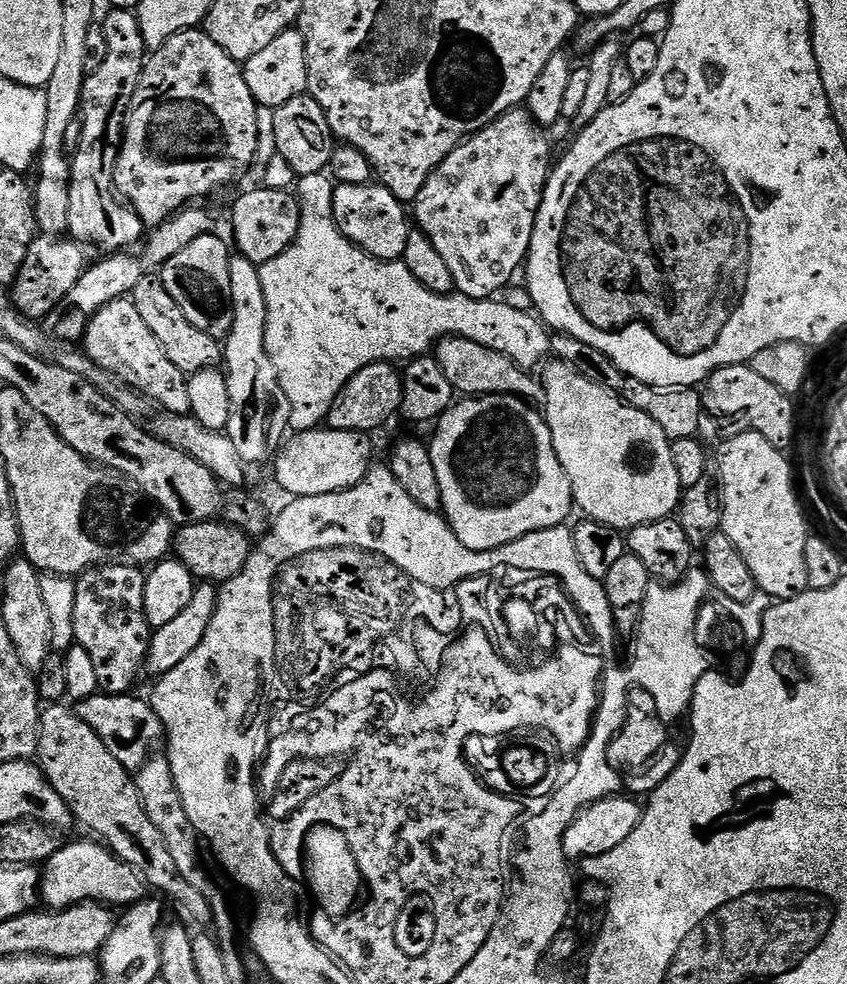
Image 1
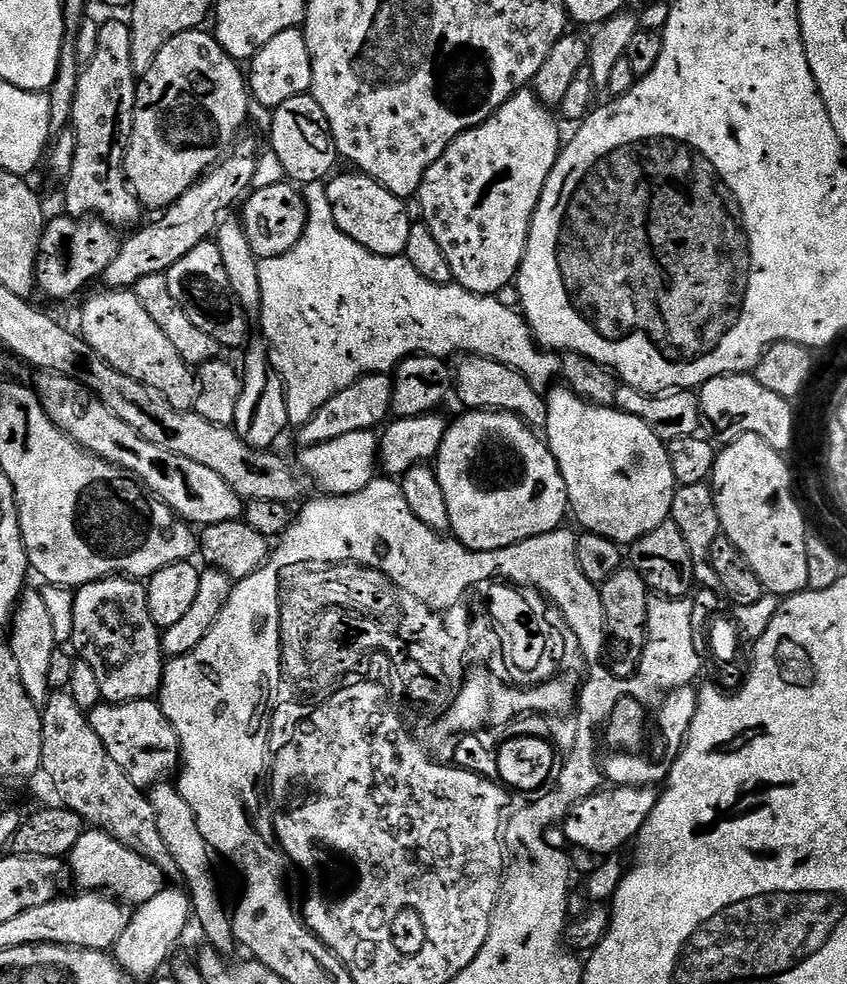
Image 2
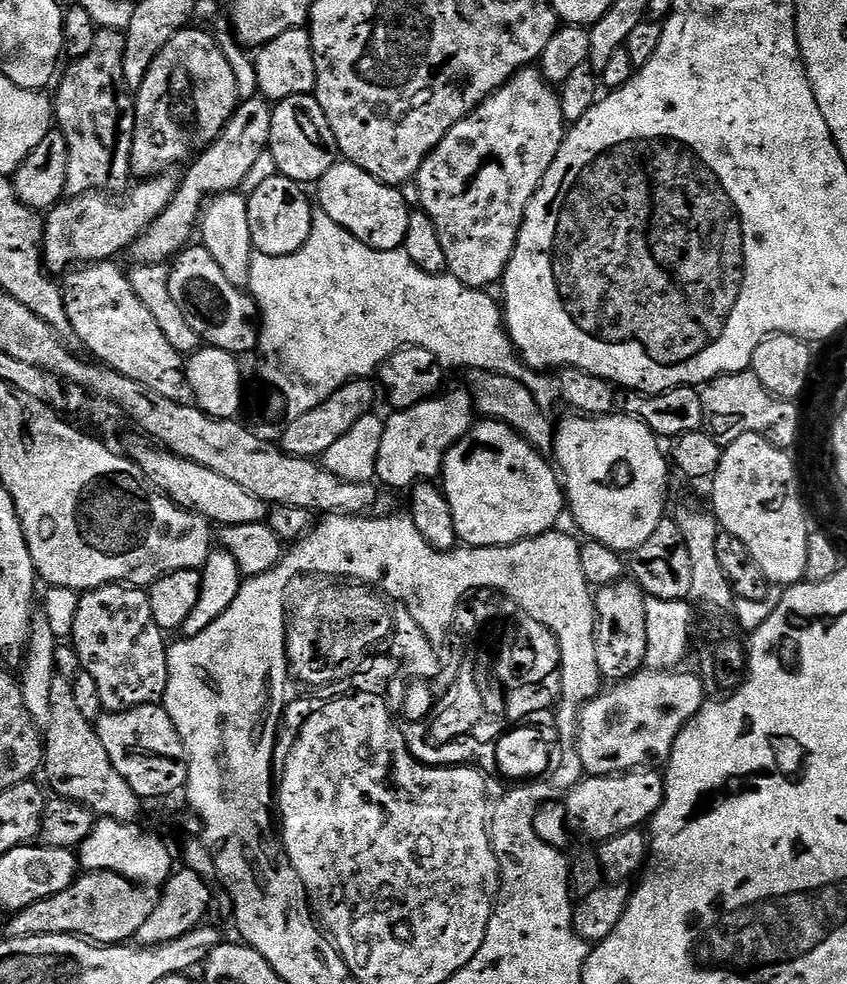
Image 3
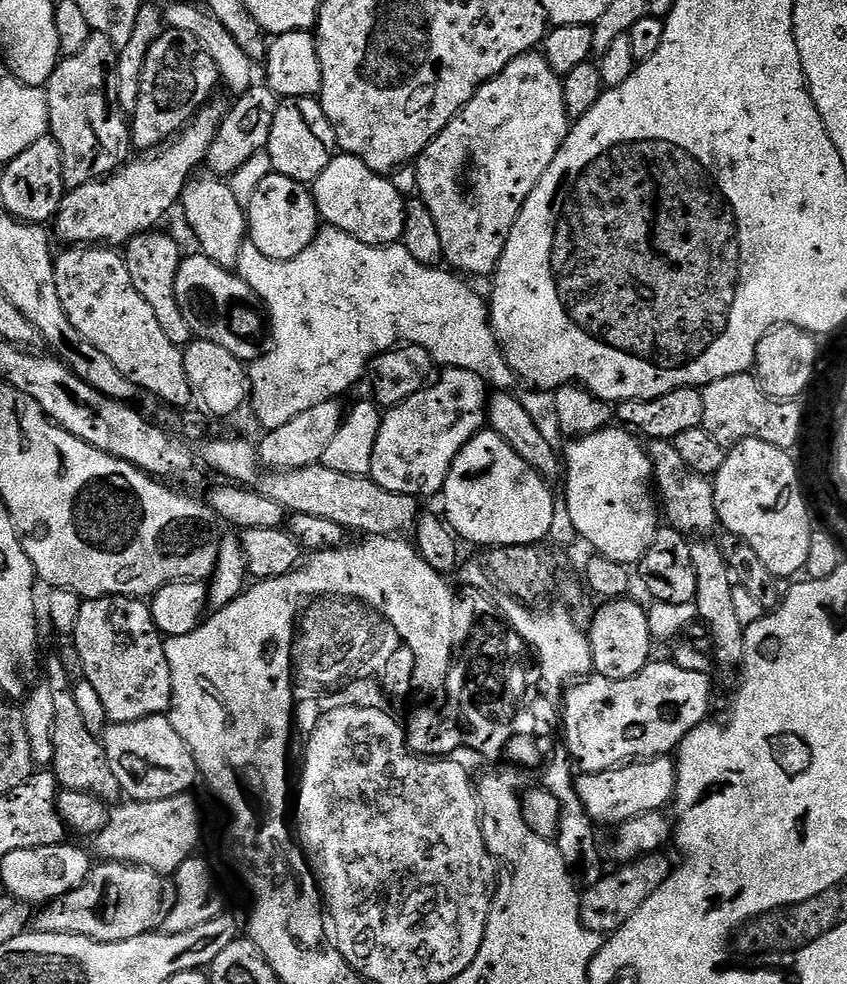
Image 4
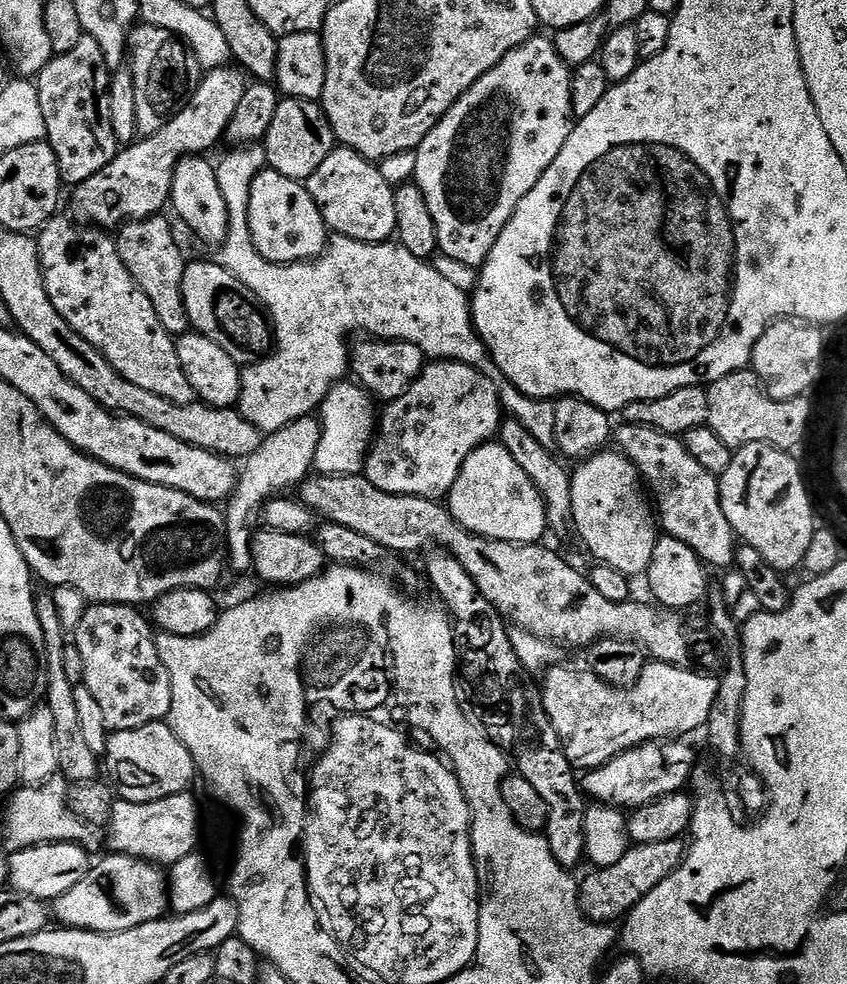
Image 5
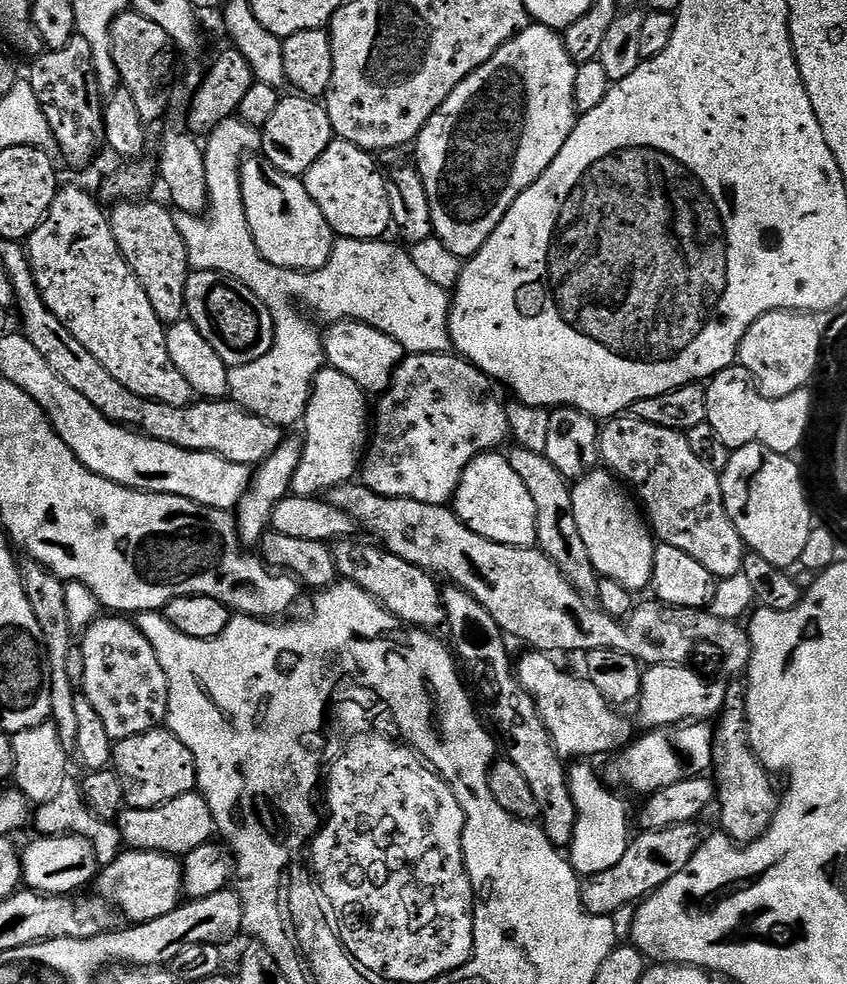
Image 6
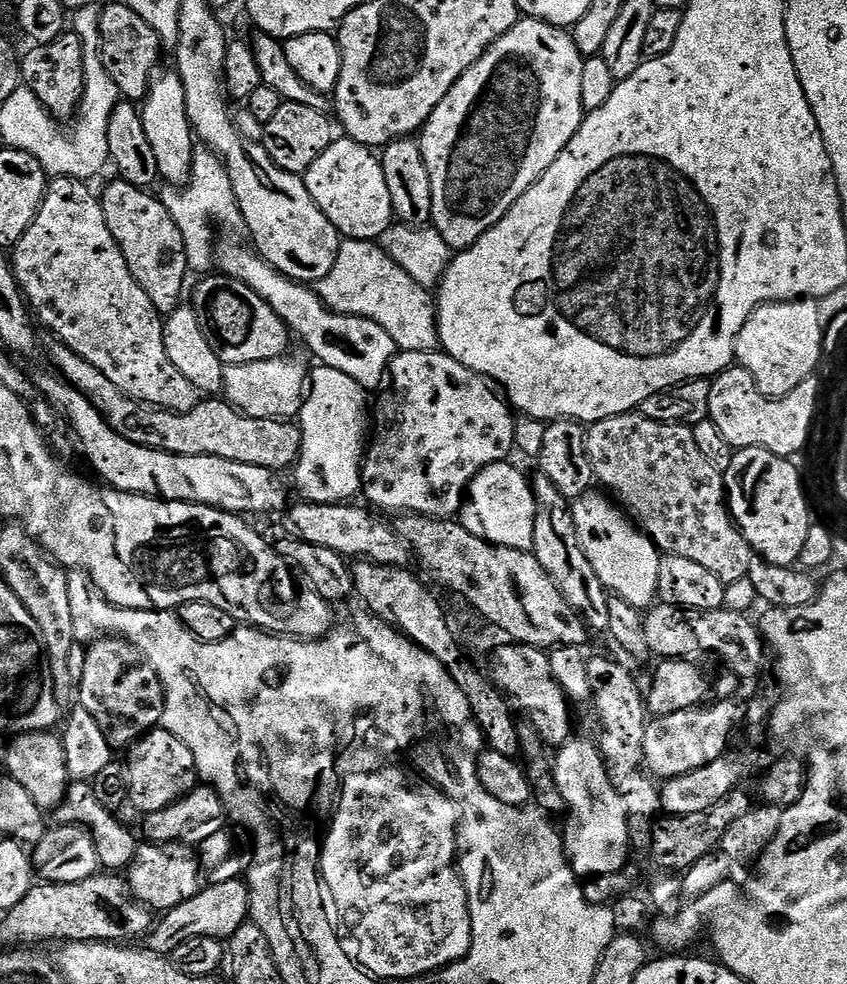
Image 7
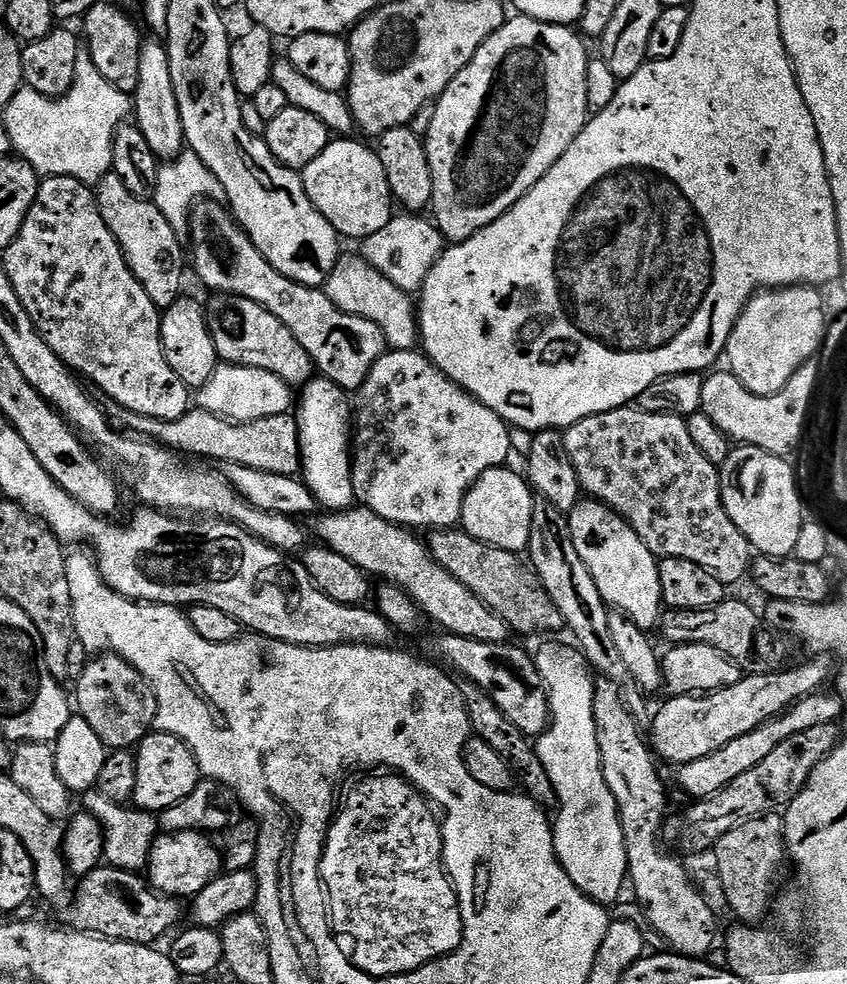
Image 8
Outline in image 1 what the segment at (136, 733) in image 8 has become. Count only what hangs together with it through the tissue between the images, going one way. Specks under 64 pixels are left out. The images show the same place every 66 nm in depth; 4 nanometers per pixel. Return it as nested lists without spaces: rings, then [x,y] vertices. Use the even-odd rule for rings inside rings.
[[[102,564],[75,577],[75,643],[90,656],[103,695],[131,693],[140,672],[142,676],[145,671],[154,631],[144,613],[145,579],[145,573],[130,564]]]

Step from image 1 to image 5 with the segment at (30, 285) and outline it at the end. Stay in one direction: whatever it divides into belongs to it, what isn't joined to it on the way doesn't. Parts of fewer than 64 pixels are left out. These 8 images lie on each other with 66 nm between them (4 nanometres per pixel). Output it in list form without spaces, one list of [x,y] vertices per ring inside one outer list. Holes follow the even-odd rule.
[[[225,66],[205,71],[187,104],[173,120],[158,134],[145,136],[135,142],[121,147],[115,158],[106,166],[106,170],[98,170],[94,178],[86,178],[86,182],[75,185],[72,196],[72,208],[75,219],[81,224],[95,226],[101,230],[116,230],[129,220],[145,220],[151,216],[159,216],[169,207],[174,186],[174,170],[178,162],[185,156],[204,156],[221,139],[225,139],[230,118],[234,118],[234,110],[238,110],[238,102],[242,102],[242,94],[246,94],[250,80],[239,67]]]

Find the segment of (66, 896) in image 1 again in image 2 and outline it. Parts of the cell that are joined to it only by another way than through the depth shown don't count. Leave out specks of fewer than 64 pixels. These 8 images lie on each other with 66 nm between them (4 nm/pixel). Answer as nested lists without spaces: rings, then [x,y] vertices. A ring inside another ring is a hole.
[[[89,827],[82,834],[82,838],[74,842],[74,850],[66,857],[66,868],[70,876],[76,879],[77,889],[90,892],[107,890],[128,906],[150,902],[154,894],[158,894],[166,887],[166,877],[158,865],[134,854],[126,846],[122,846],[122,842],[118,842],[101,828]]]

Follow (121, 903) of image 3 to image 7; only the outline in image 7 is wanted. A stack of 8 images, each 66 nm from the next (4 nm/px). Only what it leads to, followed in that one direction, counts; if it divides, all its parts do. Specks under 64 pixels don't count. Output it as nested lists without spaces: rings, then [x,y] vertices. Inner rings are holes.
[[[144,842],[137,847],[132,865],[126,869],[126,879],[132,893],[157,913],[163,914],[182,902],[190,902],[200,893],[202,869],[195,847],[186,844],[154,844]]]

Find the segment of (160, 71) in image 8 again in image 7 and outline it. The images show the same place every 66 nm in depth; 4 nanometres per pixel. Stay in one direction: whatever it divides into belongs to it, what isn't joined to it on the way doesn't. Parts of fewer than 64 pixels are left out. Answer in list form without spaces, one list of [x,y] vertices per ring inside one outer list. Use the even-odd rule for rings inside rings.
[[[175,70],[162,72],[153,79],[148,95],[142,101],[140,117],[146,130],[146,138],[154,149],[154,158],[158,158],[159,179],[169,180],[172,183],[169,185],[172,186],[184,186],[192,178],[192,159],[198,144],[186,110],[186,90],[182,86],[180,74]]]

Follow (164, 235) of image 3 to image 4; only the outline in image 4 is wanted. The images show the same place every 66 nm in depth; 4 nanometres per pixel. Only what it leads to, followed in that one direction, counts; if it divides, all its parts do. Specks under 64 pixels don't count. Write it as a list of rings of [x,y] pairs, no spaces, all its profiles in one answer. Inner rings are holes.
[[[264,82],[253,83],[246,94],[235,97],[208,151],[207,171],[213,176],[230,178],[235,172],[247,169],[256,152],[263,153],[268,147],[270,126],[274,126],[274,114],[278,114],[280,102],[281,97],[276,96]]]

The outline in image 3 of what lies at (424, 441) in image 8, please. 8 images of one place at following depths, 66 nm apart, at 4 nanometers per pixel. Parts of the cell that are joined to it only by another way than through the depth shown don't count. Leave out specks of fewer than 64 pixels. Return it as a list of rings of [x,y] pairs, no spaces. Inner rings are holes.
[[[460,388],[393,411],[392,417],[384,420],[382,447],[378,449],[376,467],[376,480],[381,485],[411,490],[420,481],[435,481],[443,473],[446,454],[472,429],[474,423],[472,393]]]

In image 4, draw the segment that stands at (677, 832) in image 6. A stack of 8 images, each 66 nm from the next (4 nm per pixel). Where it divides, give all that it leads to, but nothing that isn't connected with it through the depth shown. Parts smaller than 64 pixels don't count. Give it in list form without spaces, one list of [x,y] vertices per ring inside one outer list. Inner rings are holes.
[[[664,854],[644,855],[632,863],[621,863],[616,869],[604,874],[600,880],[587,885],[580,892],[580,924],[586,930],[594,930],[601,938],[607,938],[617,932],[646,902],[646,898],[670,875],[668,860]]]

